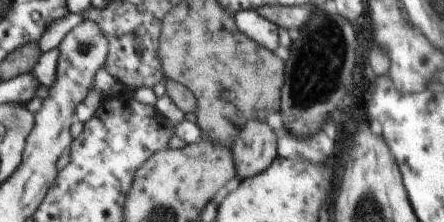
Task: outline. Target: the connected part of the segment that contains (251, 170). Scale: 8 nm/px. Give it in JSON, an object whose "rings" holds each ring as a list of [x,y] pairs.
{"rings":[[[249,119],[231,145],[236,173],[246,179],[263,172],[278,156],[277,145],[278,132],[266,122]]]}

